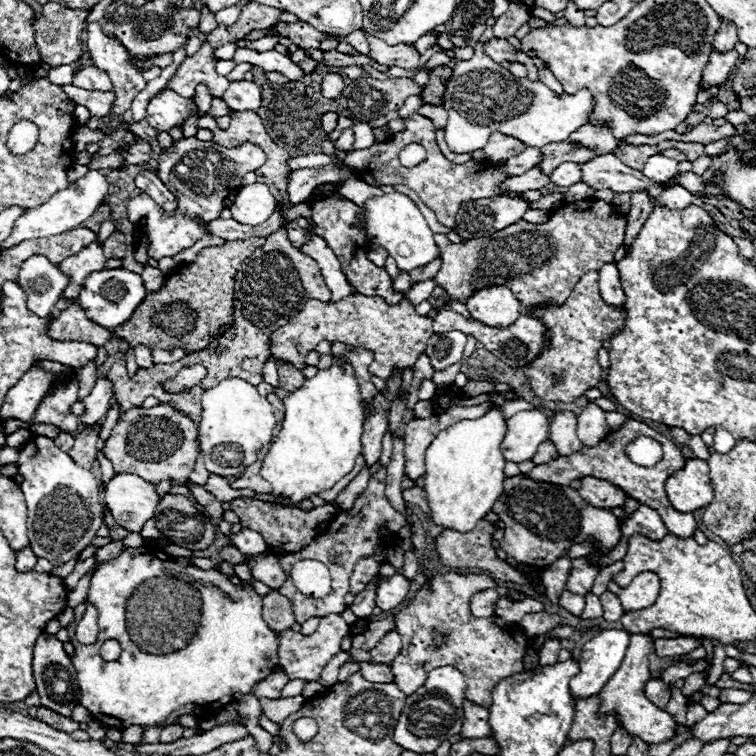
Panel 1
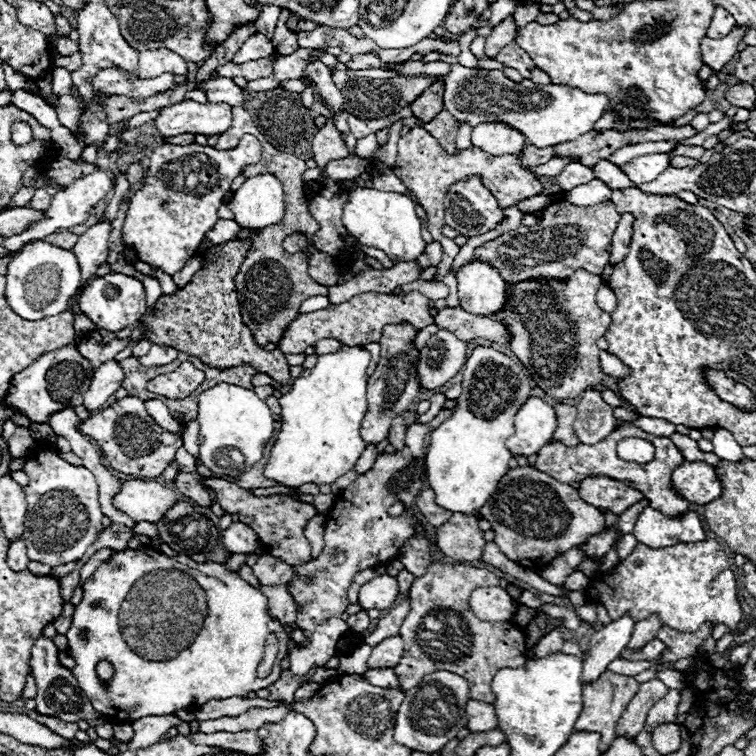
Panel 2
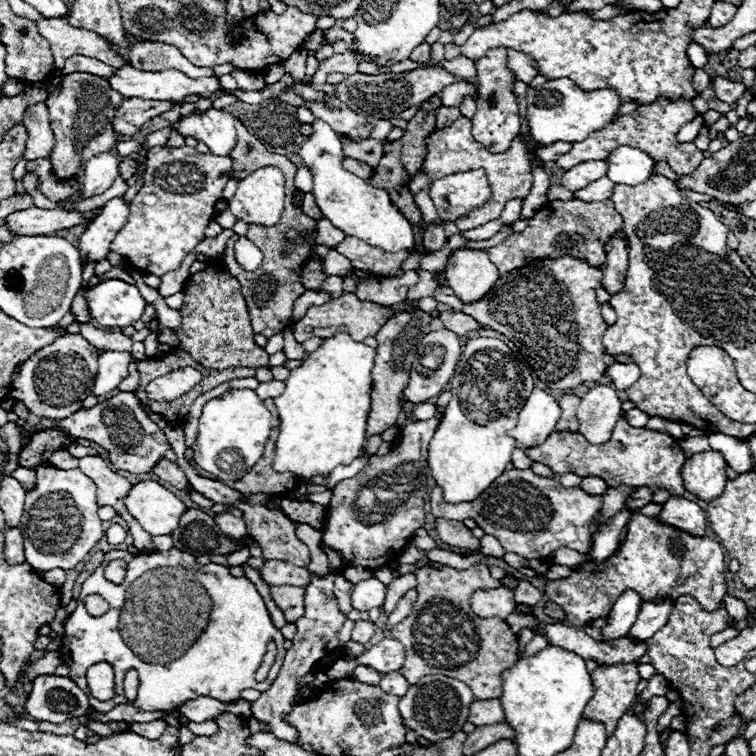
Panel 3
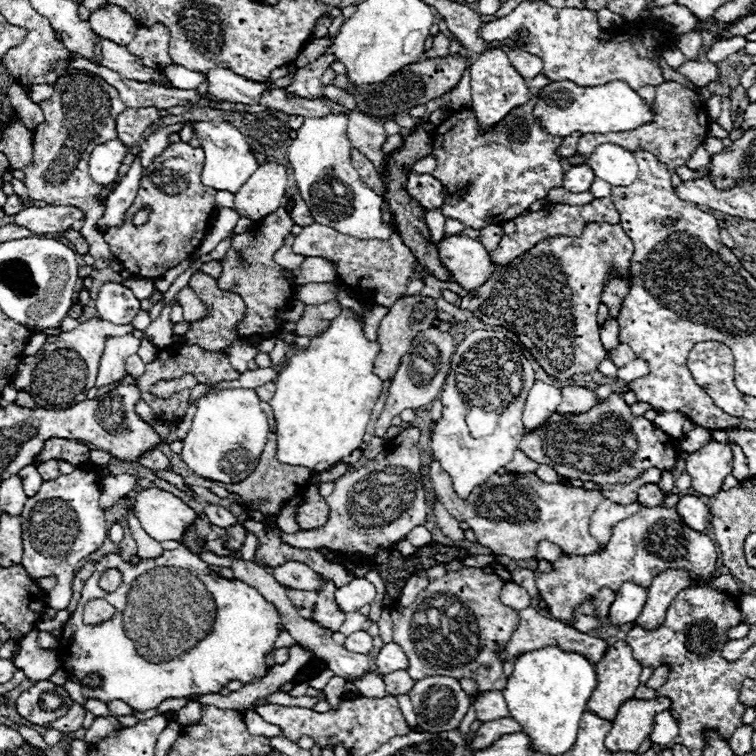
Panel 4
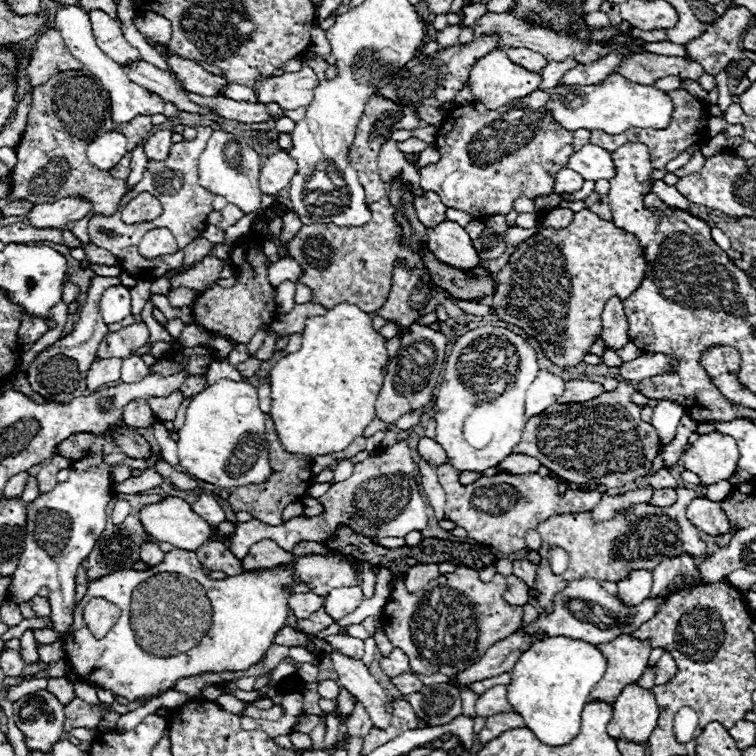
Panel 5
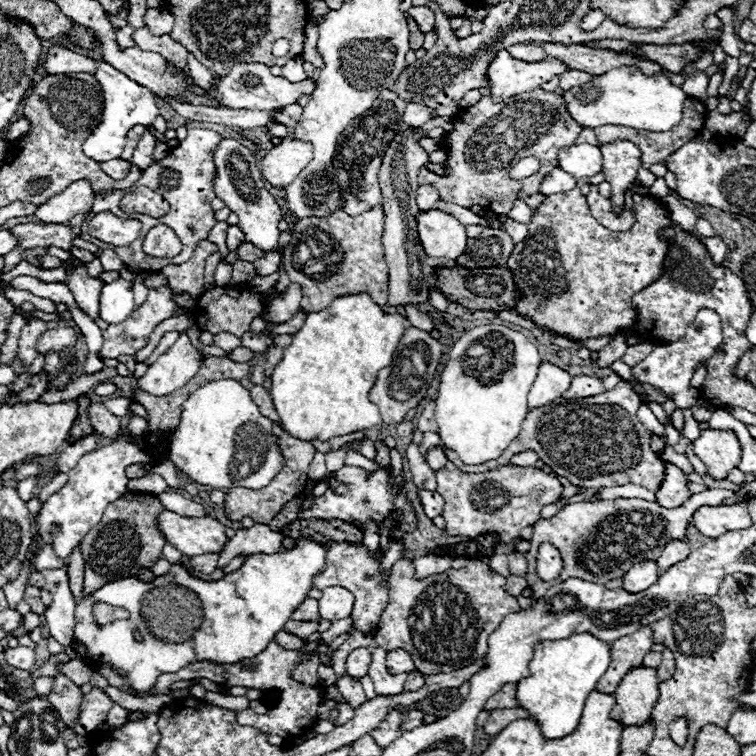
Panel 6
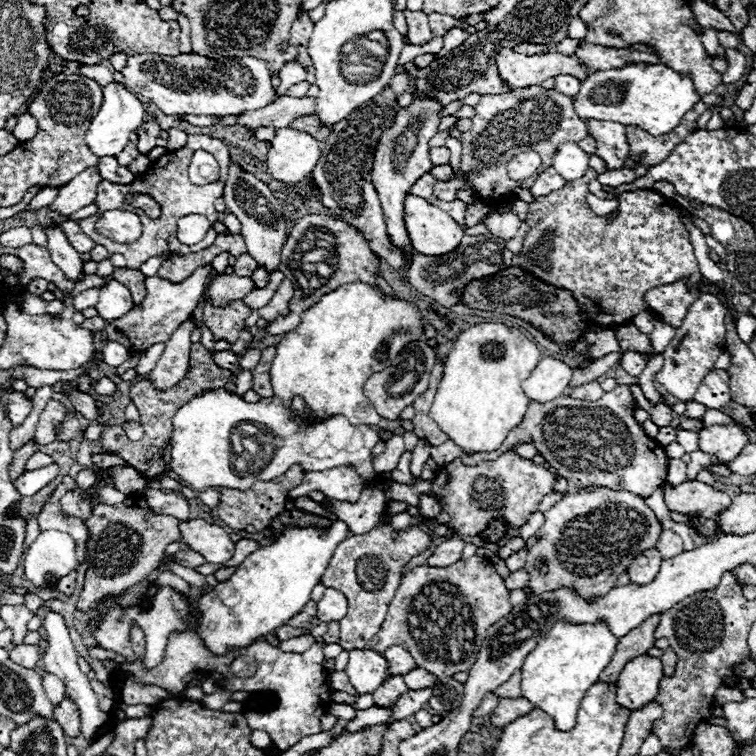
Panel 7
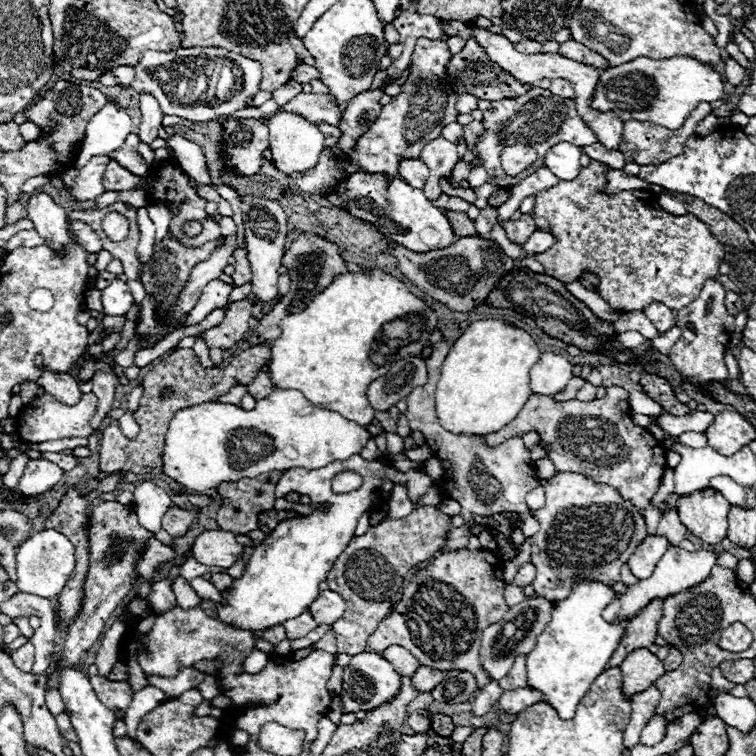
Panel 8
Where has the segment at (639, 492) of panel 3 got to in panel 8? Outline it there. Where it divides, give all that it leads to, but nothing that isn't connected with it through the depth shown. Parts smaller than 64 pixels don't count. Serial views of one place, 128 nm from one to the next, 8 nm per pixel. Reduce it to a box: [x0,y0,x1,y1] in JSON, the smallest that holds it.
[676,488,730,544]

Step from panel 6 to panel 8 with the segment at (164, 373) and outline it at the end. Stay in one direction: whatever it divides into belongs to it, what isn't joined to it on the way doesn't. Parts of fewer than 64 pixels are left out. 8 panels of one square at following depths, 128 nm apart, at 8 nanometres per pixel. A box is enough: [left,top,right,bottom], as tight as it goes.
[188,280,234,324]

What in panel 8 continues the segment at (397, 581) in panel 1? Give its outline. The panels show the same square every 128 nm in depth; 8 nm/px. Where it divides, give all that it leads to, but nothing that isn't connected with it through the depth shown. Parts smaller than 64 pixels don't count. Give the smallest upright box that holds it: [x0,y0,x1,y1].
[308,590,346,624]

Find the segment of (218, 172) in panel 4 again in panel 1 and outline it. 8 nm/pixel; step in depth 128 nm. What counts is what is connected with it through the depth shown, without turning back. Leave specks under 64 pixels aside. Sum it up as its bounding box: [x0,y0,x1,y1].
[146,90,230,132]

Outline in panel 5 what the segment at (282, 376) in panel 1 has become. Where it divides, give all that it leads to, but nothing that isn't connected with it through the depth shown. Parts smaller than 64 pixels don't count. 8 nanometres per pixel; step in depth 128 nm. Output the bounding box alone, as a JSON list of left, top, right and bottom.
[170,256,222,292]

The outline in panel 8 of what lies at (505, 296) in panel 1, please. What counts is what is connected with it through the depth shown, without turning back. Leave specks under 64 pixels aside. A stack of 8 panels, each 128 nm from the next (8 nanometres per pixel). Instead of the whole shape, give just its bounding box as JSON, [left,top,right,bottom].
[326,170,456,252]

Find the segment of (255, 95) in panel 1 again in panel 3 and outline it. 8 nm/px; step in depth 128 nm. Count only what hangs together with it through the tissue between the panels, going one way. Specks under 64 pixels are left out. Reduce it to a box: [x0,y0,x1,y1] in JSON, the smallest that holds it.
[108,66,220,100]

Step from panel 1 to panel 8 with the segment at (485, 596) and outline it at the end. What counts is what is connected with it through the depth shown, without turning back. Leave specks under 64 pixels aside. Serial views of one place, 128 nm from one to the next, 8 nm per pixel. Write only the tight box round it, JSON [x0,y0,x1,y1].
[512,562,536,588]

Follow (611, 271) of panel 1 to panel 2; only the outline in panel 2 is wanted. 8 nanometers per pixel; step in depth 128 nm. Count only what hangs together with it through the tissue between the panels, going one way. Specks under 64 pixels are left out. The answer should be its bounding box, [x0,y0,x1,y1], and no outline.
[596,284,616,314]

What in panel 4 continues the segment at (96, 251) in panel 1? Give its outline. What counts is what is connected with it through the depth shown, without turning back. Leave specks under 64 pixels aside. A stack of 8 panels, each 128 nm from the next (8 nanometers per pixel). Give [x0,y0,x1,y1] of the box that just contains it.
[98,156,142,232]

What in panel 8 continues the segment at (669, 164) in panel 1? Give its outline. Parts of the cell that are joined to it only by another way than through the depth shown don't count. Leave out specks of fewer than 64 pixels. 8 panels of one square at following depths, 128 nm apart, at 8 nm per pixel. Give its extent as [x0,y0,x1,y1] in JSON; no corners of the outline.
[544,142,580,180]

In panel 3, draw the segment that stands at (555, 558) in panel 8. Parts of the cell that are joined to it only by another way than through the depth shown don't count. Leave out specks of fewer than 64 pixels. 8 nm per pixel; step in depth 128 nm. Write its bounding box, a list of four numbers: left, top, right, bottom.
[544,512,726,626]

